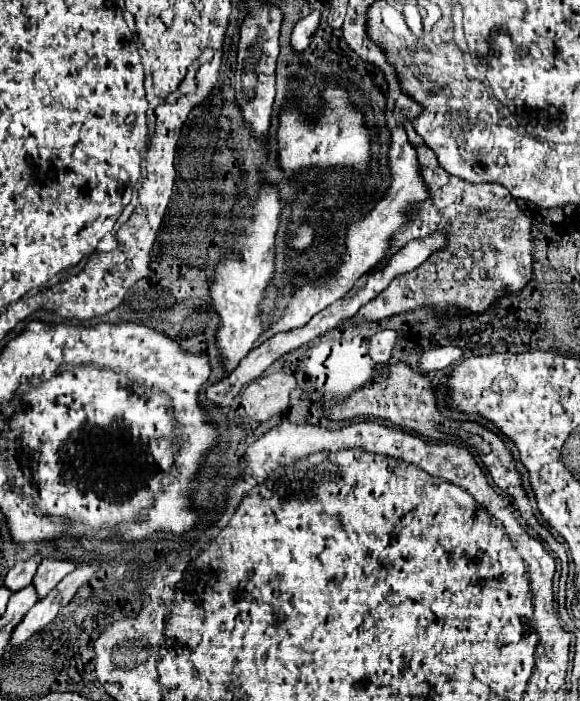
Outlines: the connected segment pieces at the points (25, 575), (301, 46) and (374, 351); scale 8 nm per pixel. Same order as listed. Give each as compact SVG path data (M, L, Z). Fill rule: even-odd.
M35 554L33 558L29 558L29 560L25 560L25 562L17 562L17 564L7 572L7 576L3 578L3 584L5 584L11 592L17 592L17 590L25 588L27 584L31 584L39 562L41 562L41 554Z
M311 12L309 16L305 16L303 20L295 24L293 34L291 34L291 48L295 52L303 52L311 44L311 36L319 26L319 16L321 16L319 12Z
M383 330L383 332L377 332L375 336L371 336L371 340L369 340L369 356L373 358L373 362L377 362L377 364L389 362L395 338L397 338L395 330Z

